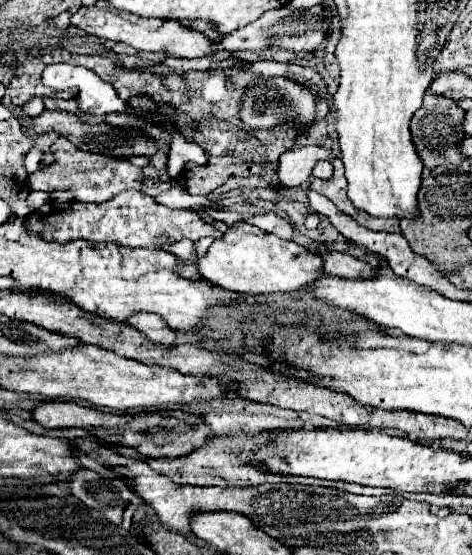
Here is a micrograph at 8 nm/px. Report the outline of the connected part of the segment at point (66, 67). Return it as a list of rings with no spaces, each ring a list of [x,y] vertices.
[[[52,63],[44,69],[42,81],[50,89],[76,87],[80,91],[78,107],[80,107],[80,111],[86,111],[86,113],[104,115],[104,113],[130,109],[128,101],[120,101],[120,97],[116,97],[116,89],[112,89],[108,83],[100,81],[86,67],[76,67],[70,63]]]

